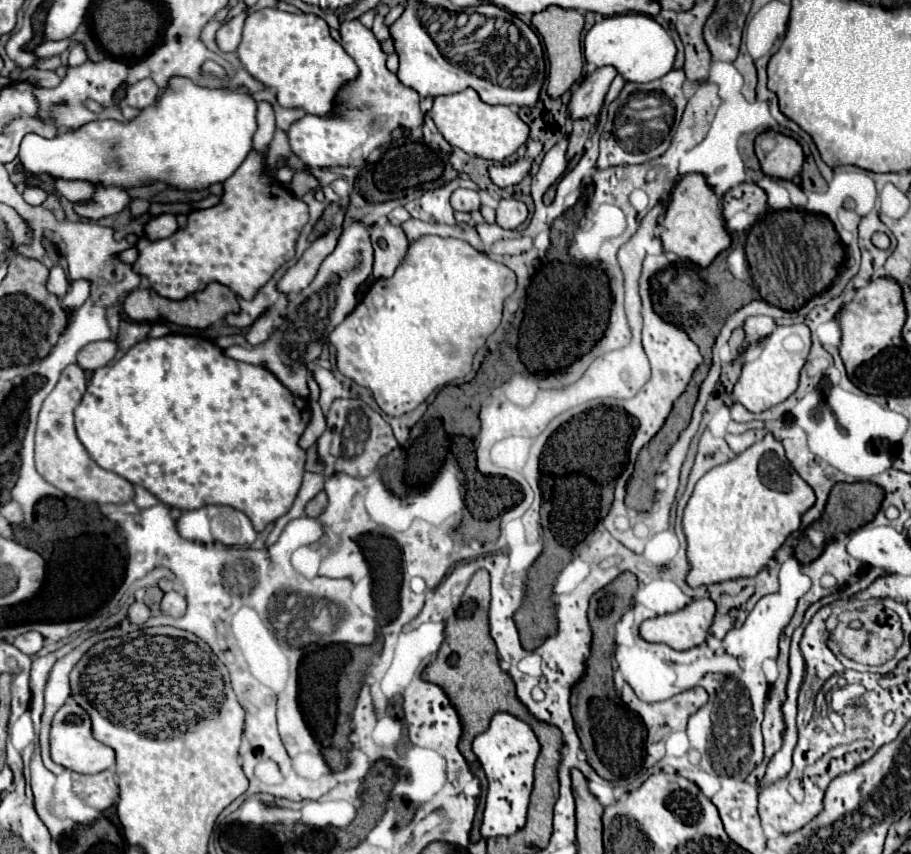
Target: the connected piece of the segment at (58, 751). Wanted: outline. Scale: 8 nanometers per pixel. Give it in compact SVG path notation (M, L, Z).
M66 702L54 716L52 720L52 730L50 730L50 752L52 760L64 768L70 768L78 774L98 774L104 770L114 768L115 753L112 748L104 746L92 736L92 722L90 716L84 708L80 708L76 702Z

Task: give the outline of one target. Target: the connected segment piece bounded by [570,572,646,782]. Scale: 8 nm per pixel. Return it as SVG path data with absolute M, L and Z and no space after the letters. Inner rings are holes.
M624 572L606 588L596 592L590 600L588 620L592 626L592 654L586 662L584 678L572 688L572 716L576 722L576 732L582 742L582 750L588 756L588 764L604 780L620 780L626 776L636 776L646 758L646 726L638 716L630 716L628 706L622 702L620 694L614 690L612 682L612 656L614 656L614 634L616 622L634 602L634 592L638 590L638 580L634 574ZM638 718L638 720L636 720Z

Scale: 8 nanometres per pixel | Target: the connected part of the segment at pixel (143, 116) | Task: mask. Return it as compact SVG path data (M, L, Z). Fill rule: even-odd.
M172 78L170 84L168 84L168 90L166 94L156 102L152 104L150 108L144 108L140 112L140 116L128 124L120 124L120 122L114 122L114 120L100 120L100 122L90 122L86 124L84 128L80 130L70 130L66 134L60 134L52 140L46 140L42 136L36 136L36 134L26 134L24 140L22 140L22 146L20 146L20 162L26 170L30 170L32 174L50 174L54 178L66 178L66 180L88 180L92 184L104 184L104 186L140 186L140 184L148 184L152 180L166 180L168 184L172 186L178 186L178 188L190 188L190 190L200 190L200 188L206 188L214 182L224 182L226 178L230 178L236 168L244 162L246 154L252 150L252 136L256 132L256 102L252 100L250 94L246 94L246 90L236 90L236 92L228 92L228 90L208 90L208 88L200 88L196 84L192 84L188 78Z

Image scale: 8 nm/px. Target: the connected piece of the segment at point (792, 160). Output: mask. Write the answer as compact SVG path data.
M766 130L756 136L756 156L766 176L794 180L804 162L802 146L780 132Z

